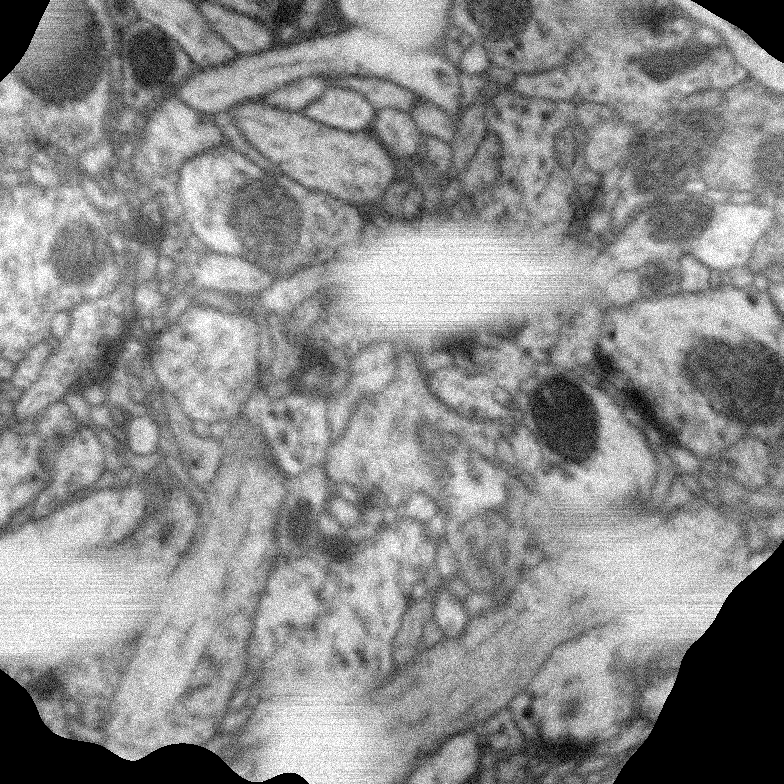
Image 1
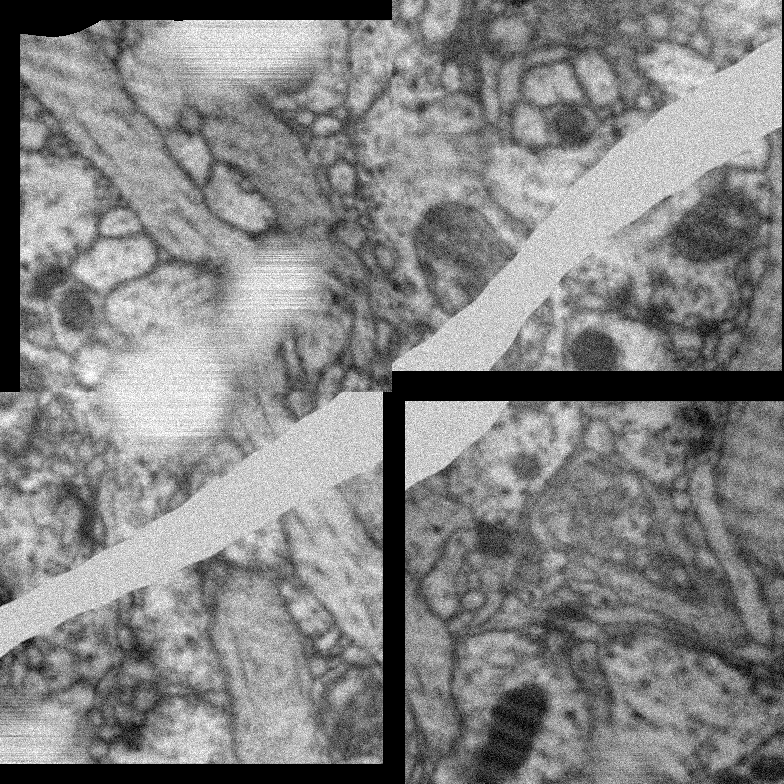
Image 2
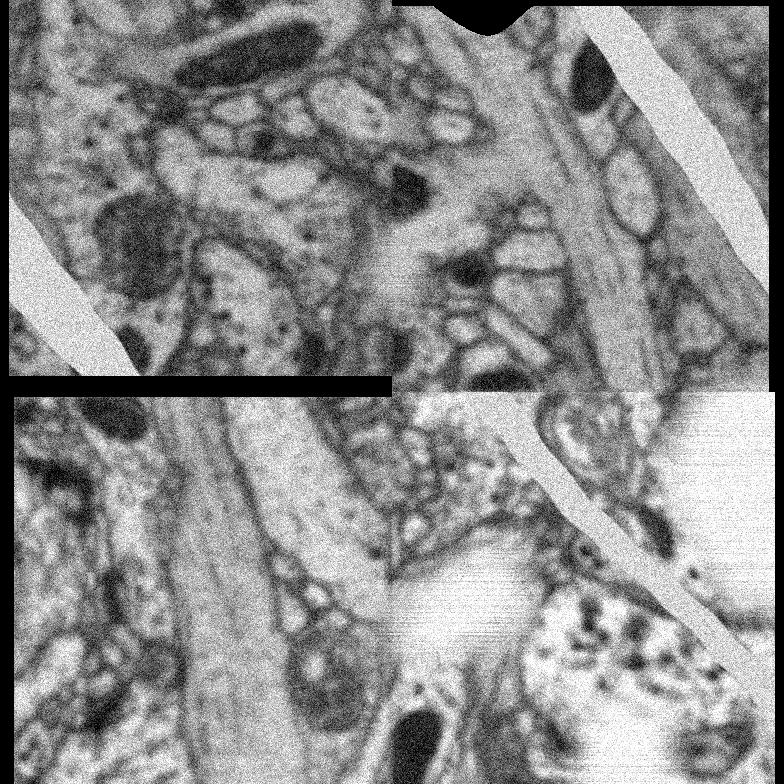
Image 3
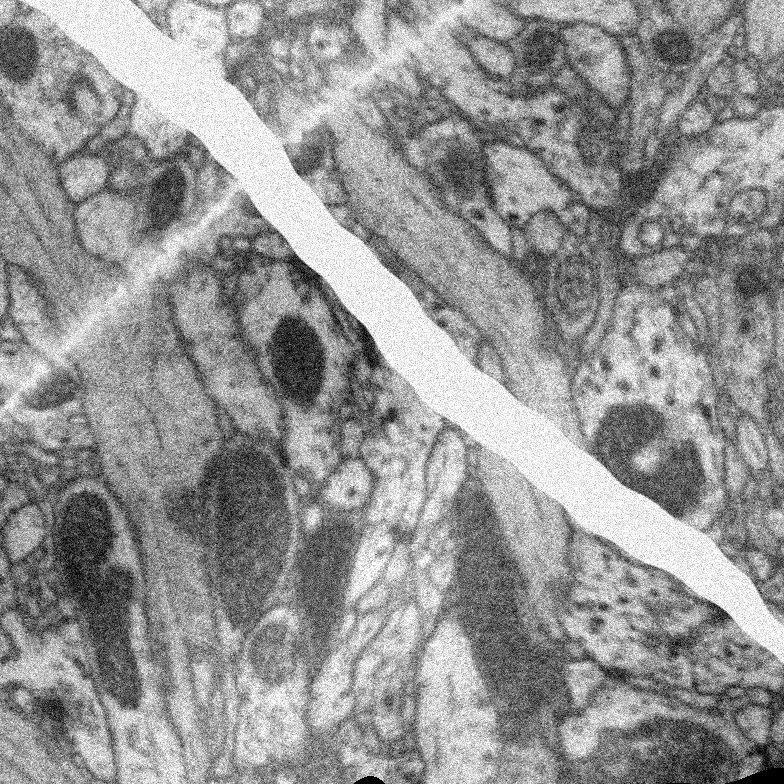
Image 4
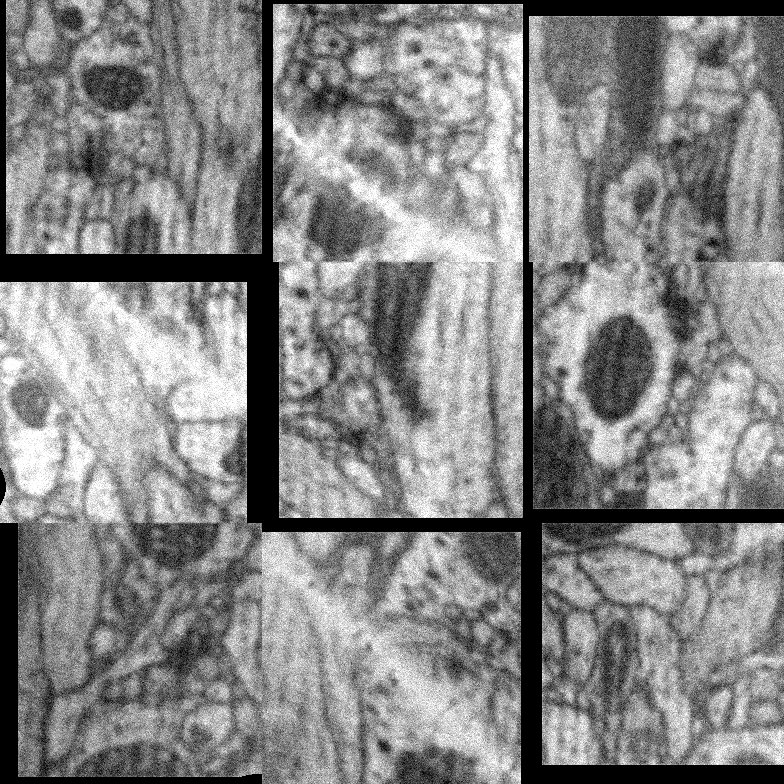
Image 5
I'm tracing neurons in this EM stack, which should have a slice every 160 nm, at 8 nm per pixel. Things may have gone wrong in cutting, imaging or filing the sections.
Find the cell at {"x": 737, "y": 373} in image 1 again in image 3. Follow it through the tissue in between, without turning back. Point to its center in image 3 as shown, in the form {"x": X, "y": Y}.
{"x": 293, "y": 205}

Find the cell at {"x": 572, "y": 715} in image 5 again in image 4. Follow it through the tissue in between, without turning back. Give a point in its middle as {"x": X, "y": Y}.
{"x": 519, "y": 183}

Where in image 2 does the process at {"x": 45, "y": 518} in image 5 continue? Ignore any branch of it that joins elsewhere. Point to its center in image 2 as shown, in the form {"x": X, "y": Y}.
{"x": 91, "y": 363}

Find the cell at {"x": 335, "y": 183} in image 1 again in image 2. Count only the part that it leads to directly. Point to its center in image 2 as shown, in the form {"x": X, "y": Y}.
{"x": 173, "y": 310}

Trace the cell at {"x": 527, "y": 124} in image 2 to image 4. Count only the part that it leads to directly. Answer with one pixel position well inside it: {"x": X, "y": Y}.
{"x": 490, "y": 56}

